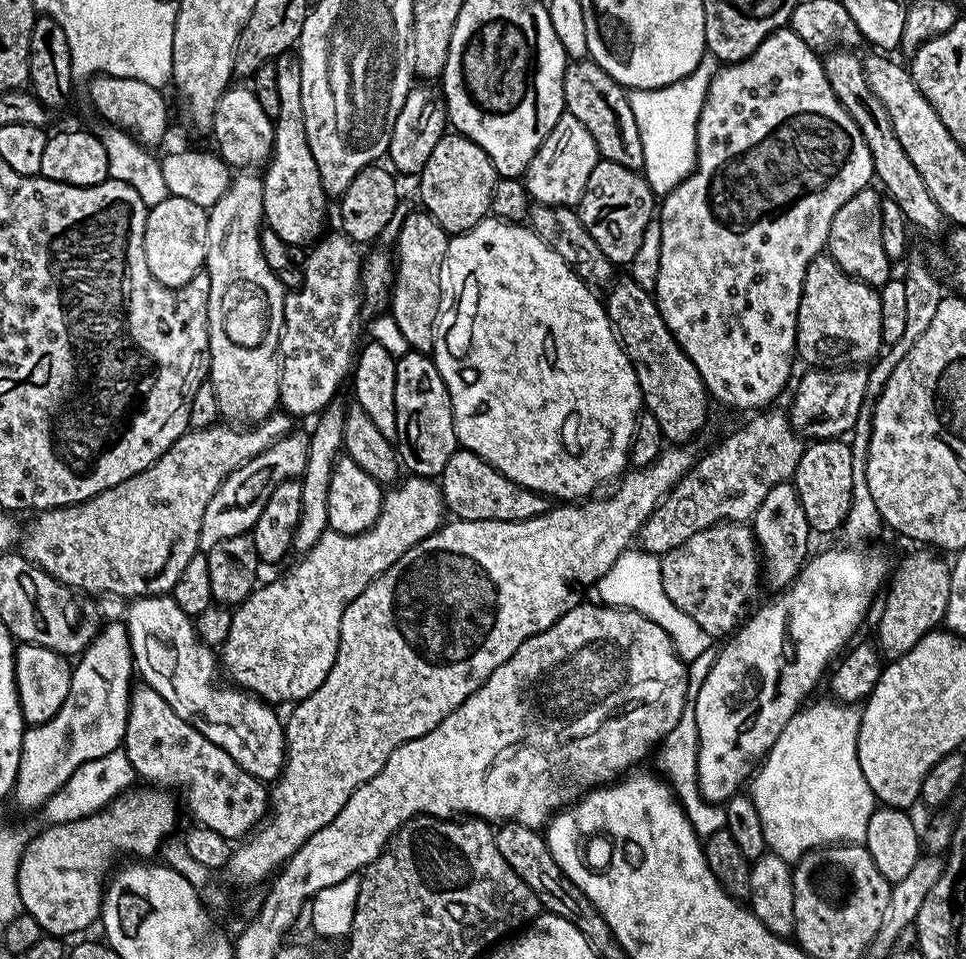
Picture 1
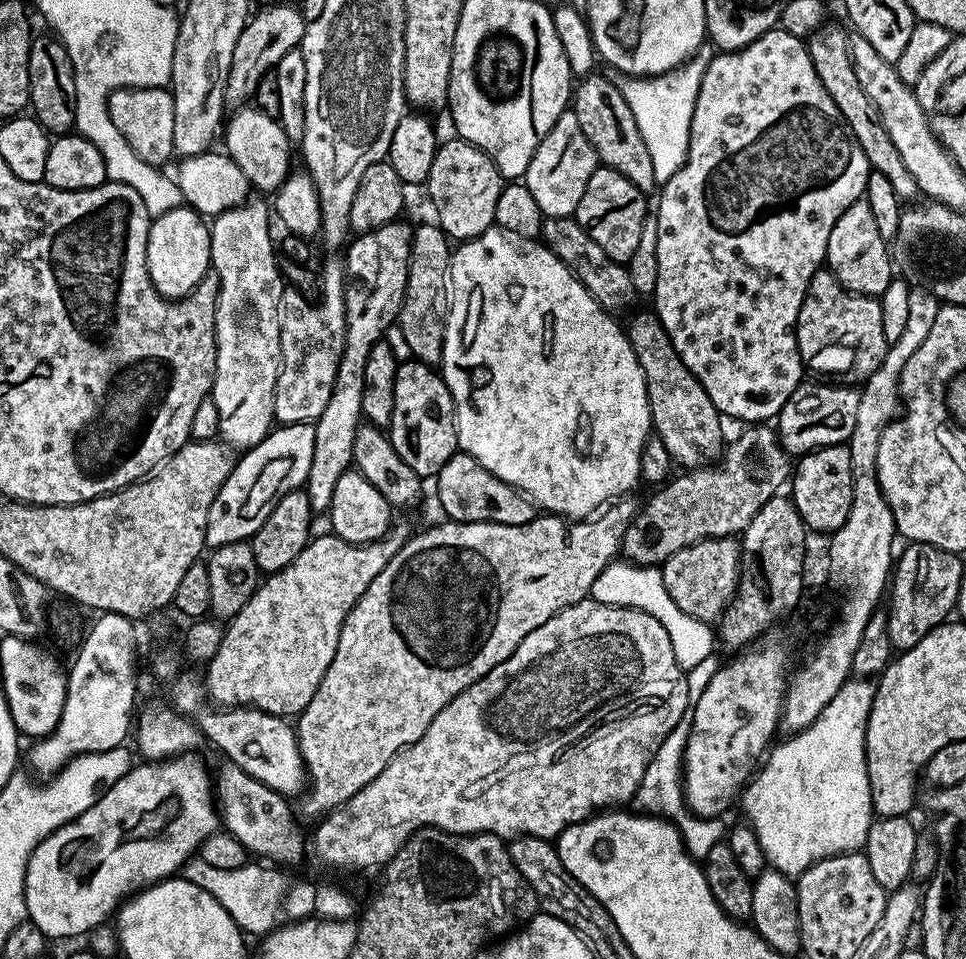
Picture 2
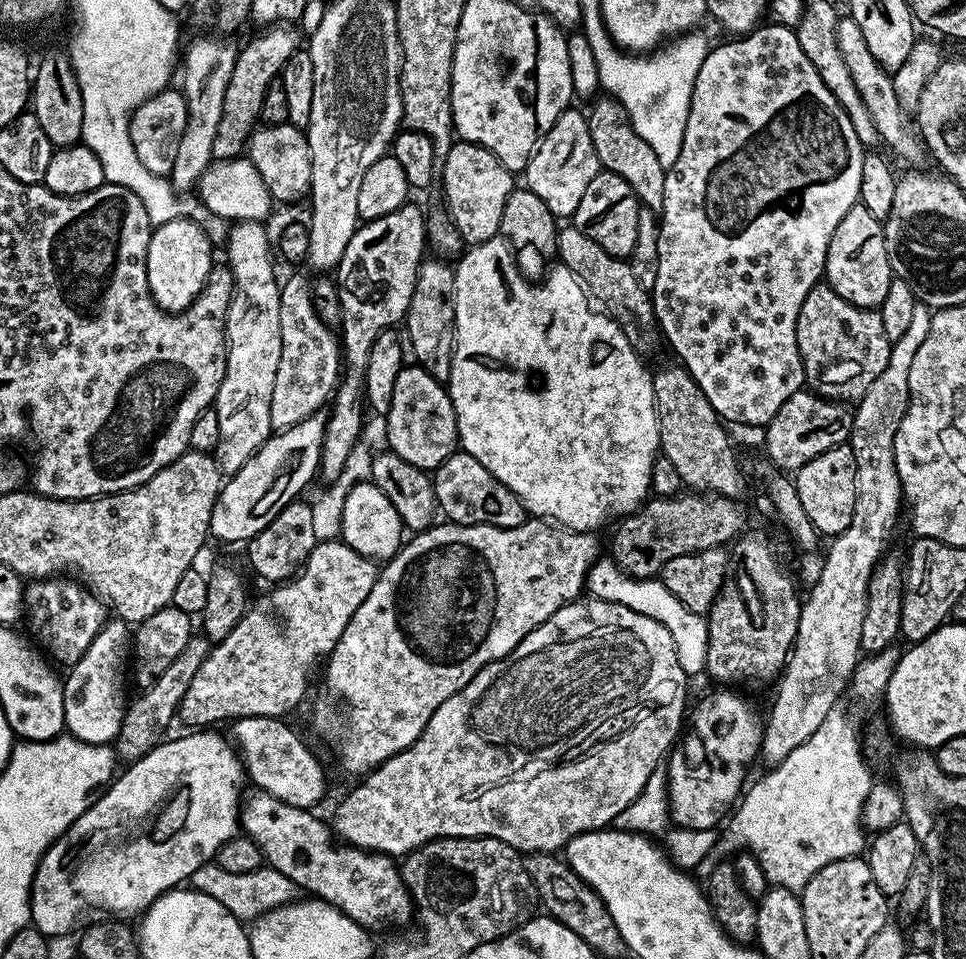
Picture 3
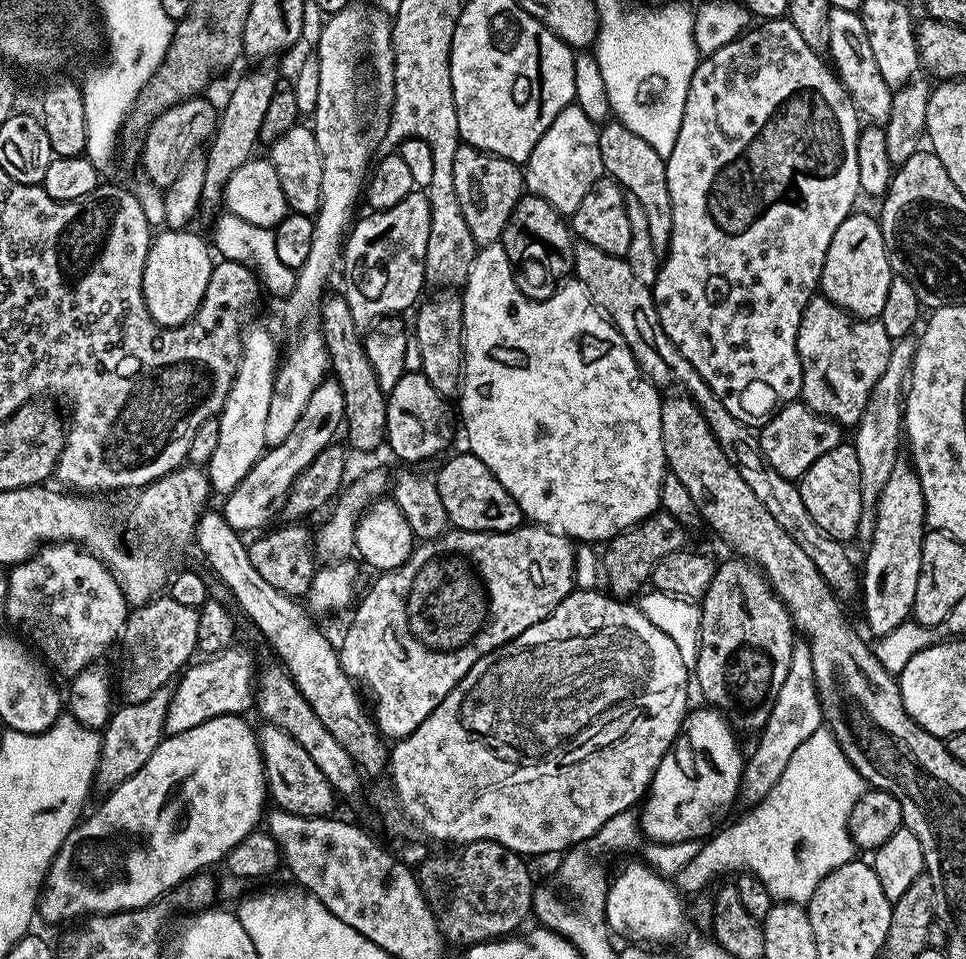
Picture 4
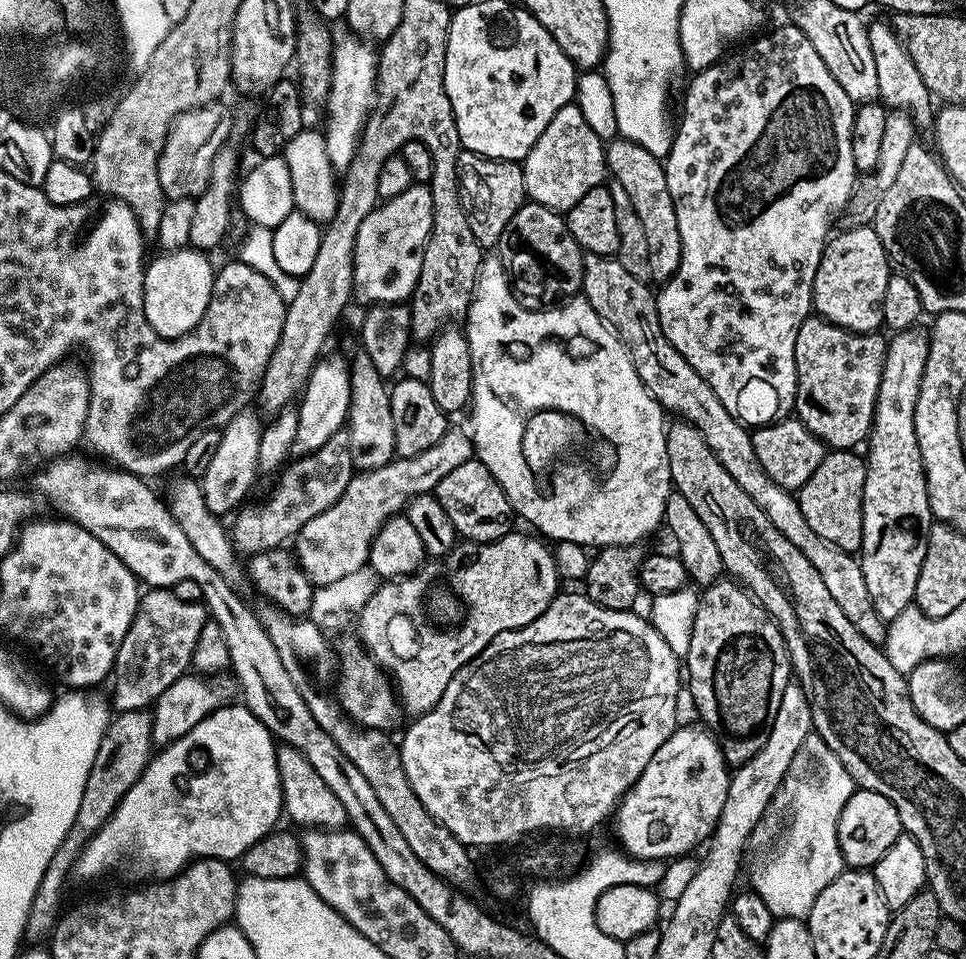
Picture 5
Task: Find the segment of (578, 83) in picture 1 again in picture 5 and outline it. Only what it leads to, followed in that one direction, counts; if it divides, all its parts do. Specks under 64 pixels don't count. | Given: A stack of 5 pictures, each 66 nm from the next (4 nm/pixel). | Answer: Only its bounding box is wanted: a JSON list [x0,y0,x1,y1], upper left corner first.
[606,138,682,280]

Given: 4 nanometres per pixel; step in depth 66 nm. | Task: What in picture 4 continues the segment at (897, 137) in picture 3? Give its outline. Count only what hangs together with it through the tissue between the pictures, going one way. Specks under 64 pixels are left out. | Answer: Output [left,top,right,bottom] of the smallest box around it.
[826,8,894,126]

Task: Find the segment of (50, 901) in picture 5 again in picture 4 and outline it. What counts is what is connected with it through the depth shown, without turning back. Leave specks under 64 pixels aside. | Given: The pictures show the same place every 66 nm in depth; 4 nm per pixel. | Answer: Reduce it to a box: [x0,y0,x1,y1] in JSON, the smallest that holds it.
[95,687,172,794]

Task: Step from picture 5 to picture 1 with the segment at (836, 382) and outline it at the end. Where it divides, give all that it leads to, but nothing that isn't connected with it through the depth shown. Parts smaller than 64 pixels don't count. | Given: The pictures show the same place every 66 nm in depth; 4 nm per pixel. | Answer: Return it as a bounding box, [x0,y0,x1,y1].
[796,256,883,366]

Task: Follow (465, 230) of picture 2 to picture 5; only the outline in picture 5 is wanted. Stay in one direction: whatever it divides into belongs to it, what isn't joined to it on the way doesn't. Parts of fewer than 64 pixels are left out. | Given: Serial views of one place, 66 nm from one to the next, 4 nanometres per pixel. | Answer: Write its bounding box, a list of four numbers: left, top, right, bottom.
[460,151,526,250]

